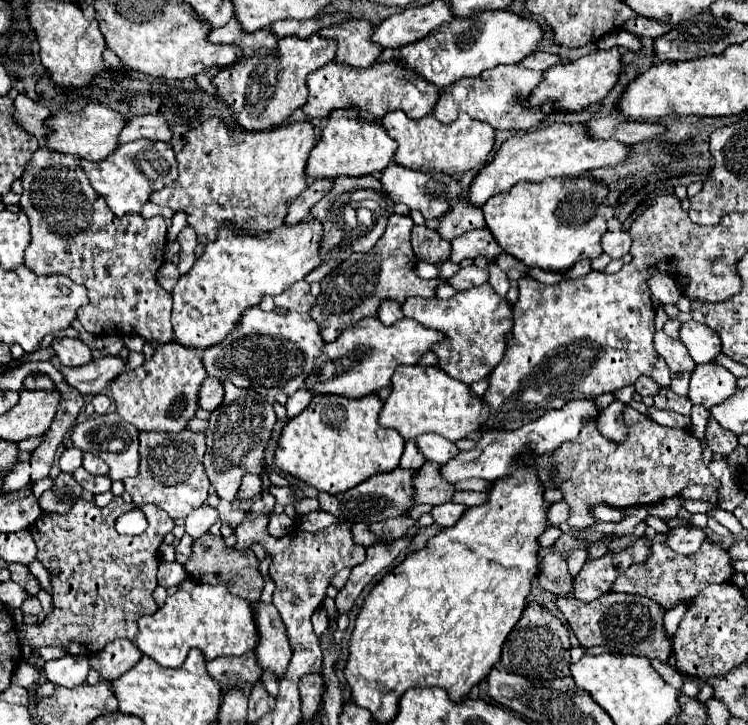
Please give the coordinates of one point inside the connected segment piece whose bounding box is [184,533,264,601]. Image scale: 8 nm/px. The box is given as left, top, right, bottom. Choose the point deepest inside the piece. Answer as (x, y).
(212, 561)

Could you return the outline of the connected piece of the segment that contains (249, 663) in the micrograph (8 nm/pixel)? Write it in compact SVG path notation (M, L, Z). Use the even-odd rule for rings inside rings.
M246 651L246 655L240 657L218 657L208 661L206 671L210 671L214 681L218 681L222 695L230 691L230 687L238 687L240 691L246 691L246 697L252 693L254 683L258 683L262 675L254 651Z

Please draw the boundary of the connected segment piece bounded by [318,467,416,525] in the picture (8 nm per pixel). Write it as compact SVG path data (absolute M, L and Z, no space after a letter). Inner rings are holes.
M394 469L390 473L378 473L366 481L362 481L358 487L352 487L350 491L330 495L330 493L318 493L320 509L332 513L336 519L342 519L346 523L380 523L390 517L404 515L412 505L412 477L416 471L404 471L404 469Z

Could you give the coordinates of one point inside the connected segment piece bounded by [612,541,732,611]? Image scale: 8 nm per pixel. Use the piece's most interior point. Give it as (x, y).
(668, 578)

